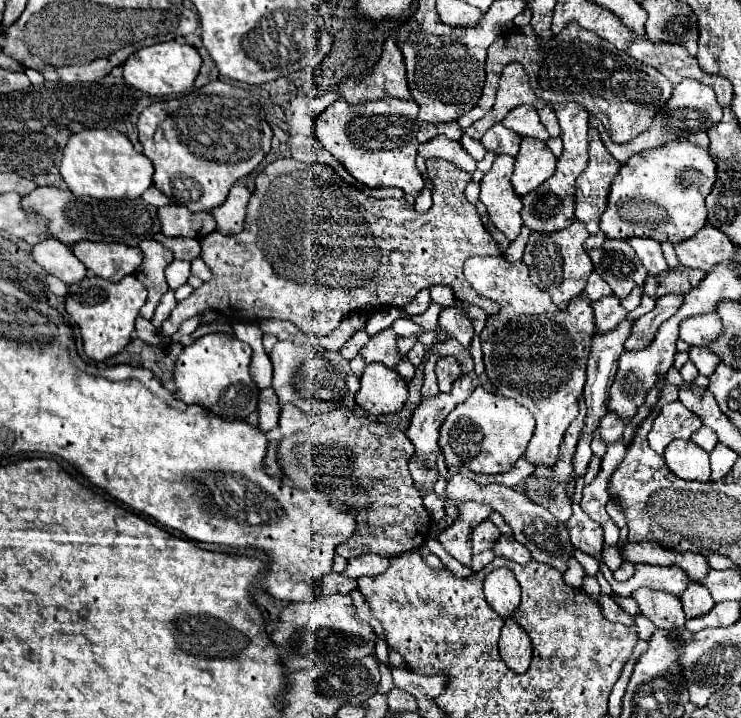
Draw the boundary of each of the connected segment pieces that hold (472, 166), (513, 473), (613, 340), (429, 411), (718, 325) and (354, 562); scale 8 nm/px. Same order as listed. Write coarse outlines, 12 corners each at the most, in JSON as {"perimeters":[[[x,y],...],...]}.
{"perimeters":[[[434,137],[418,147],[426,159],[448,159],[468,173],[476,171],[476,161],[458,141]],[[524,457],[504,475],[476,475],[478,485],[516,487],[534,471]],[[634,321],[592,337],[584,387],[588,409],[608,399]],[[474,373],[450,393],[416,407],[406,437],[414,455],[408,469],[416,487],[434,487],[438,433],[446,415],[478,385]],[[716,313],[680,323],[680,339],[704,347],[722,333]],[[366,553],[348,561],[344,575],[360,579],[380,575],[390,561]]]}

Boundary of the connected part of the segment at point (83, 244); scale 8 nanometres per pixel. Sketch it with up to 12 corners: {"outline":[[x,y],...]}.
{"outline":[[78,241],[88,271],[114,283],[142,263],[138,247]]}

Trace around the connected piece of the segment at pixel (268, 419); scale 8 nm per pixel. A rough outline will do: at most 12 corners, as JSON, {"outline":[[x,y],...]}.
{"outline":[[272,387],[260,391],[258,427],[262,433],[278,425],[280,405]]}

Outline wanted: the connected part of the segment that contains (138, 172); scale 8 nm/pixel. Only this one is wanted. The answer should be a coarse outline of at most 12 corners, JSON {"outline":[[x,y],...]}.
{"outline":[[84,129],[62,151],[76,197],[136,199],[152,161],[116,129]]}

